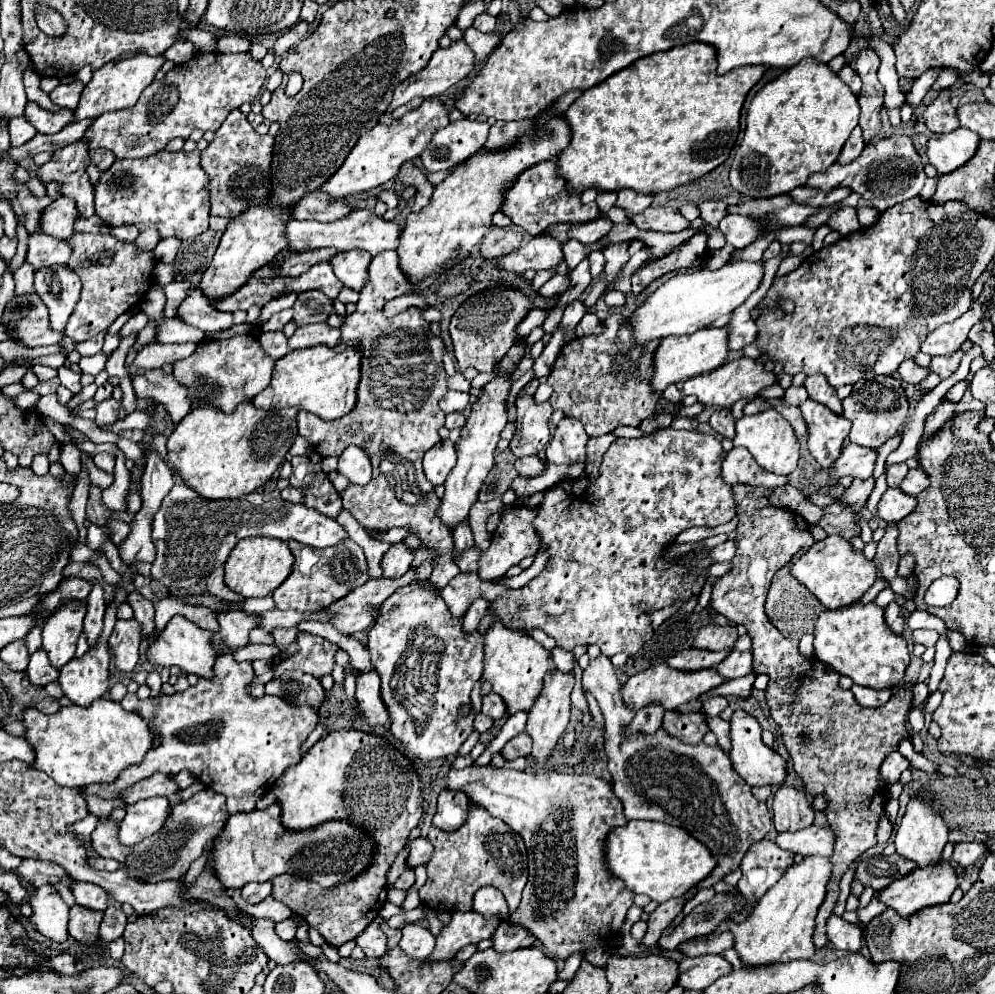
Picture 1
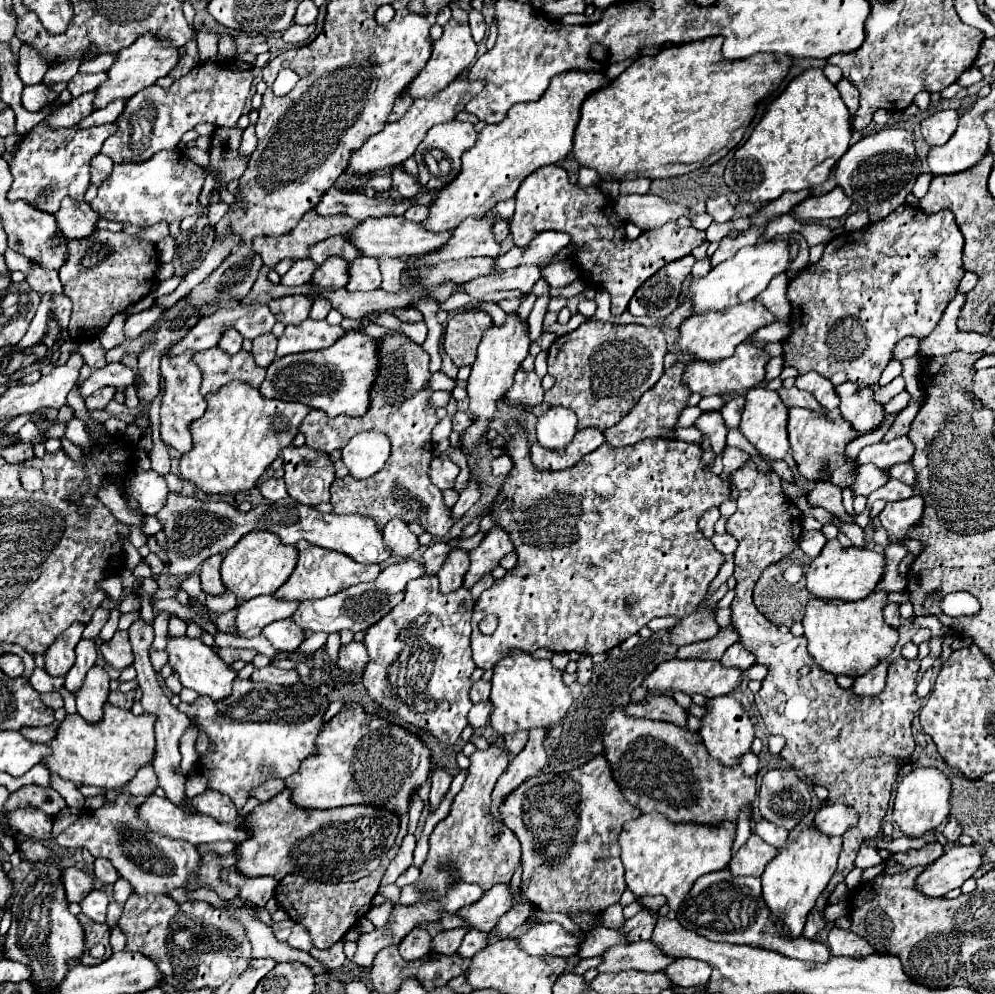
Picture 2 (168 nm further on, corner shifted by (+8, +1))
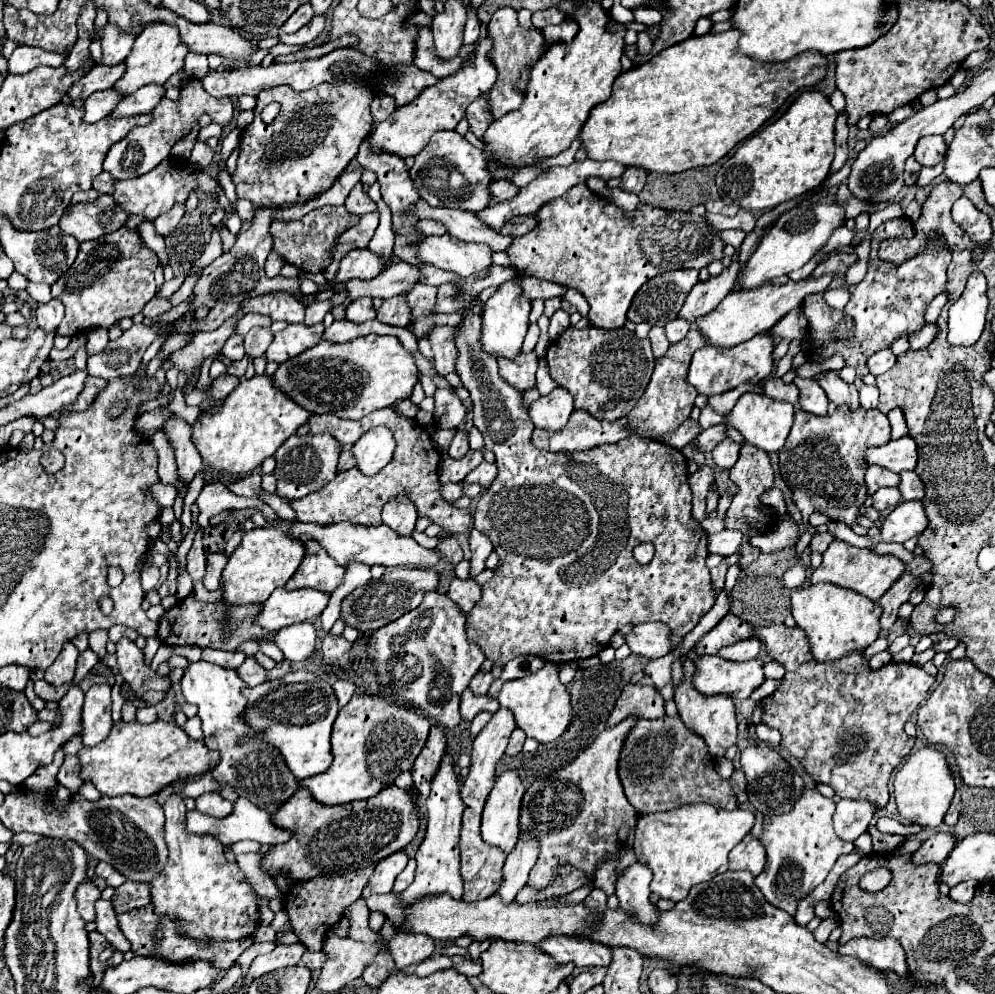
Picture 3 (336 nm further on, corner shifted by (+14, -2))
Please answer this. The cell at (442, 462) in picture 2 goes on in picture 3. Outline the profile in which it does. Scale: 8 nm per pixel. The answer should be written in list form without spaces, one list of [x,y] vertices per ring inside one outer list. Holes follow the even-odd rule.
[[[446,483],[442,485],[442,497],[448,501],[448,503],[454,503],[456,499],[460,499],[464,493],[462,493],[462,485],[460,483]]]

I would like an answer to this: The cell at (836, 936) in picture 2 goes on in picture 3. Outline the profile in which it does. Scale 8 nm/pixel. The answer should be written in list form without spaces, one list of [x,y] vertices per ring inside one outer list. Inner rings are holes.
[[[852,939],[846,945],[840,945],[840,955],[856,957],[864,963],[878,967],[880,971],[892,971],[900,977],[906,977],[910,971],[906,967],[906,955],[896,939]]]

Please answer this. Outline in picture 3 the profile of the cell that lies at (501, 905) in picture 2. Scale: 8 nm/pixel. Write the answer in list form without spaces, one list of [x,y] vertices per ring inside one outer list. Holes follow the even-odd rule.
[[[520,831],[516,847],[506,857],[504,883],[496,891],[504,903],[514,901],[516,893],[528,883],[528,873],[532,871],[532,867],[538,859],[538,853],[540,853],[538,843],[540,841],[530,831]]]

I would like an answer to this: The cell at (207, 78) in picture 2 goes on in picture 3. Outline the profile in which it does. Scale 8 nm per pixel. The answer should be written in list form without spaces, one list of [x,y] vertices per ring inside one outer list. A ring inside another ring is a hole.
[[[190,79],[186,83],[186,87],[180,91],[180,99],[178,101],[170,101],[170,99],[162,99],[156,109],[152,111],[154,121],[146,127],[134,127],[122,141],[114,143],[104,159],[104,171],[112,173],[114,179],[124,181],[124,179],[136,179],[148,171],[152,171],[158,163],[162,163],[164,159],[170,157],[170,149],[172,145],[180,139],[186,137],[194,125],[194,121],[200,119],[202,113],[208,113],[212,117],[214,123],[226,127],[232,121],[234,115],[234,107],[230,99],[218,99],[212,97],[204,91],[202,81],[198,79]]]

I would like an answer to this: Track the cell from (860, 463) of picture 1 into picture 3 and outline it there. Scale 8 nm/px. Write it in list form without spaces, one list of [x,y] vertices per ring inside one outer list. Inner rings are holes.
[[[906,435],[902,439],[896,439],[896,441],[890,441],[882,447],[874,447],[874,449],[866,451],[866,461],[868,463],[886,467],[894,473],[914,471],[916,459],[918,459],[916,441],[910,435]]]

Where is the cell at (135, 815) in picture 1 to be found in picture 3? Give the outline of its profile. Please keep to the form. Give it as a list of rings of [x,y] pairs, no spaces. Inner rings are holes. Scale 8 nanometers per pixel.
[[[238,799],[236,801],[236,807],[234,811],[224,817],[224,819],[218,819],[218,817],[210,817],[210,815],[204,815],[200,811],[188,811],[188,817],[186,817],[186,829],[190,833],[202,833],[202,835],[214,835],[222,845],[232,845],[236,841],[242,841],[242,839],[252,839],[252,841],[258,841],[260,845],[278,845],[278,843],[284,843],[288,841],[294,833],[288,831],[288,829],[282,829],[278,825],[272,823],[270,815],[266,811],[262,811],[260,807],[252,805],[250,801],[246,799]]]

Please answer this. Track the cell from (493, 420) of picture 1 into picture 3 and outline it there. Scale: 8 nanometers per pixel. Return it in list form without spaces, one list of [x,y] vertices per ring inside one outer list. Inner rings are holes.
[[[512,277],[508,283],[500,285],[498,291],[484,303],[484,315],[482,315],[482,345],[486,353],[492,353],[496,357],[508,357],[514,359],[520,349],[524,335],[528,331],[528,315],[530,315],[530,299],[524,297],[520,291],[520,279]]]

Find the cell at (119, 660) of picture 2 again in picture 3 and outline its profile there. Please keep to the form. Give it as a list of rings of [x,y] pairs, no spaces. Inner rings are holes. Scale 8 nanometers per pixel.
[[[120,639],[116,643],[116,655],[118,655],[118,667],[120,675],[124,677],[126,683],[130,683],[130,688],[134,691],[136,699],[132,702],[137,708],[142,708],[140,695],[148,689],[170,689],[170,679],[168,675],[158,675],[150,665],[144,663],[144,653],[130,641],[130,639]]]

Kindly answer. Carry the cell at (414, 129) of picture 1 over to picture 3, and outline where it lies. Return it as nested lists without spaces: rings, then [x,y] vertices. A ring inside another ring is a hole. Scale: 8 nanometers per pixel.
[[[486,35],[480,39],[476,57],[472,63],[468,63],[466,67],[458,69],[456,73],[452,73],[448,77],[442,77],[436,85],[424,89],[422,95],[416,97],[410,105],[398,107],[386,121],[378,123],[372,133],[370,145],[378,147],[382,151],[400,155],[400,157],[408,157],[408,155],[418,155],[436,131],[454,129],[458,125],[458,121],[464,117],[466,107],[482,93],[488,93],[492,89],[492,85],[496,83],[498,71],[496,71],[494,63],[490,61],[490,51],[492,51],[492,39]]]

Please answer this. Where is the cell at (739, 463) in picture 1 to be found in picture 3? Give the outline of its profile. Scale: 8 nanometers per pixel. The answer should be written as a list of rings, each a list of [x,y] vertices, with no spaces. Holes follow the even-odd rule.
[[[724,439],[720,441],[720,445],[712,451],[712,457],[714,457],[714,463],[720,467],[720,469],[730,469],[736,461],[738,461],[738,451],[740,451],[740,445],[732,439]]]

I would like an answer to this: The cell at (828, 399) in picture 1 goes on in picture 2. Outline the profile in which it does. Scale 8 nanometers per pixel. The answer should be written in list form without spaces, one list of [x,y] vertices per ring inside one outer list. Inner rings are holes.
[[[808,372],[808,374],[796,376],[796,388],[808,390],[810,394],[814,394],[816,400],[826,410],[836,410],[838,404],[840,404],[838,394],[836,394],[832,382],[828,378],[824,378],[824,376],[818,376],[818,372]]]

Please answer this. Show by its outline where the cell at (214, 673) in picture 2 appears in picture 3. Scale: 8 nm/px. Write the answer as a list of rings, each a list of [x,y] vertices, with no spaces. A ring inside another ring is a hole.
[[[206,661],[190,663],[182,677],[184,699],[198,707],[198,717],[202,719],[204,743],[222,755],[216,771],[212,771],[214,779],[220,785],[232,787],[238,797],[248,799],[252,805],[272,815],[300,789],[300,781],[288,771],[280,751],[276,751],[276,747],[272,747],[268,741],[258,739],[256,731],[248,727],[244,719],[248,701],[242,695],[242,689],[246,687],[248,683],[244,683],[234,669],[224,669]]]

